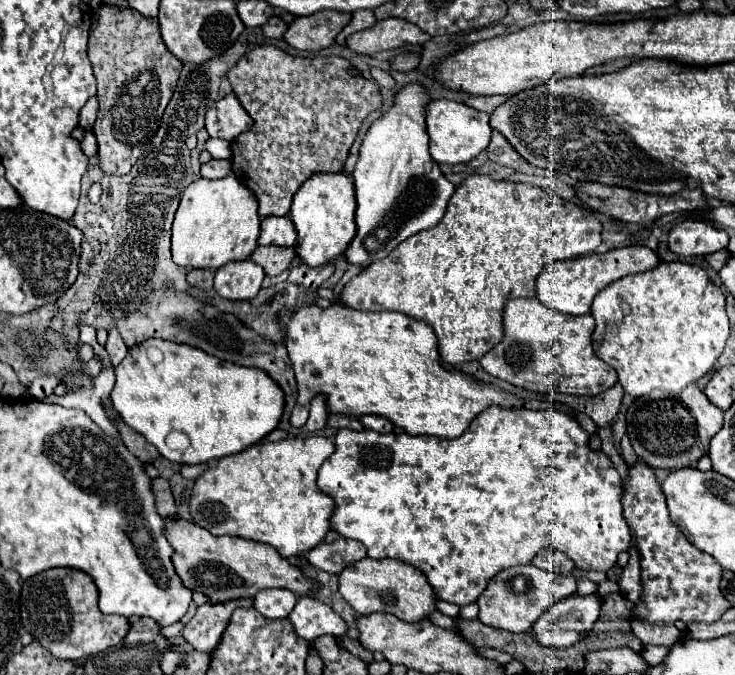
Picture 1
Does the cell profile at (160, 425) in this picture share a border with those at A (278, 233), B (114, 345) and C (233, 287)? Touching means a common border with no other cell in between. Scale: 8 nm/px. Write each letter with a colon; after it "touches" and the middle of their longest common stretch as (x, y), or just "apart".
A: apart
B: touches (123, 357)
C: apart

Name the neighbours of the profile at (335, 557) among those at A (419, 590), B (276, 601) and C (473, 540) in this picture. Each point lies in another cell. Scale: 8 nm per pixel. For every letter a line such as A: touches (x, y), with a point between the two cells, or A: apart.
A: touches (351, 563)
B: apart
C: touches (357, 540)

